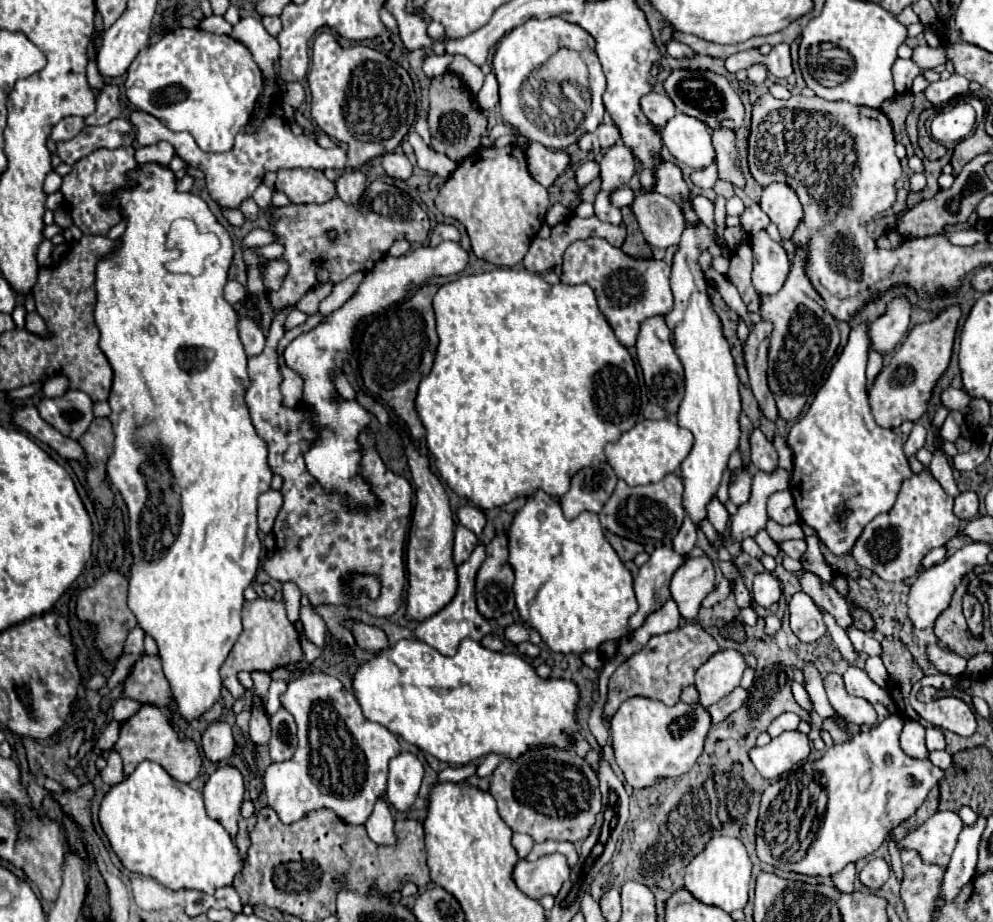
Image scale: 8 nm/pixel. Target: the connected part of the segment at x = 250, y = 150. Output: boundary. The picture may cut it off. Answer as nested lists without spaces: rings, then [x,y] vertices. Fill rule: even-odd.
[[[132,112],[130,116],[132,124],[136,126],[136,140],[140,146],[150,146],[160,140],[170,142],[176,148],[176,154],[194,168],[200,168],[206,174],[206,188],[210,196],[222,206],[222,208],[240,208],[244,200],[252,196],[252,192],[262,182],[262,176],[270,170],[278,168],[318,168],[318,170],[344,170],[346,164],[346,152],[342,146],[336,148],[322,148],[316,140],[306,136],[296,136],[288,122],[278,116],[268,116],[260,128],[252,132],[240,132],[236,136],[234,148],[228,152],[204,152],[198,148],[194,138],[188,132],[172,132],[168,130],[160,120],[156,120],[152,114],[146,112]]]

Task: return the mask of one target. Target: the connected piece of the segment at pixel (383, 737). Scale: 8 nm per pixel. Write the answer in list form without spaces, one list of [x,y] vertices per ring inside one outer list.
[[[304,672],[288,682],[288,690],[280,696],[282,708],[286,708],[298,724],[298,748],[292,760],[274,762],[264,772],[264,792],[268,792],[268,806],[276,810],[284,824],[300,820],[308,810],[332,808],[348,824],[364,824],[372,812],[376,798],[386,792],[388,762],[400,754],[398,738],[378,722],[370,722],[362,714],[356,696],[342,686],[342,682],[324,672]]]

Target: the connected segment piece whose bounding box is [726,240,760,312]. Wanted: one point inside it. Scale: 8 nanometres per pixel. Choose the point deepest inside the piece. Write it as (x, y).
(741, 260)

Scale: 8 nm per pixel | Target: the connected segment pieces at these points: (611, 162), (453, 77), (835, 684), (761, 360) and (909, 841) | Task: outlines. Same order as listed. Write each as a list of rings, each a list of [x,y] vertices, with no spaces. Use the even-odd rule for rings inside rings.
[[[614,144],[604,158],[600,160],[600,198],[596,198],[594,206],[596,212],[620,212],[612,202],[610,202],[610,194],[622,186],[626,186],[630,182],[630,178],[636,172],[636,160],[634,154],[628,146],[624,144]]]
[[[446,72],[432,78],[430,82],[430,112],[428,126],[432,134],[432,148],[440,154],[446,154],[450,160],[462,160],[480,148],[480,138],[486,136],[488,118],[482,114],[474,96],[460,80],[458,74]]]
[[[834,672],[828,674],[824,678],[824,686],[826,686],[826,694],[828,694],[832,708],[848,724],[854,724],[854,726],[876,726],[878,724],[878,714],[876,714],[874,706],[864,698],[850,696],[844,690],[844,682],[842,682],[840,674],[834,674]]]
[[[770,322],[754,324],[742,348],[744,348],[744,360],[746,360],[746,368],[750,376],[750,388],[760,404],[760,412],[764,414],[766,420],[776,422],[778,412],[776,412],[776,404],[774,404],[772,392],[768,390],[768,382],[766,382],[766,366],[768,366],[766,356],[768,356],[770,332],[772,332]]]
[[[936,812],[918,830],[904,836],[898,844],[900,848],[918,850],[924,862],[940,864],[946,868],[962,826],[964,822],[956,812]]]

